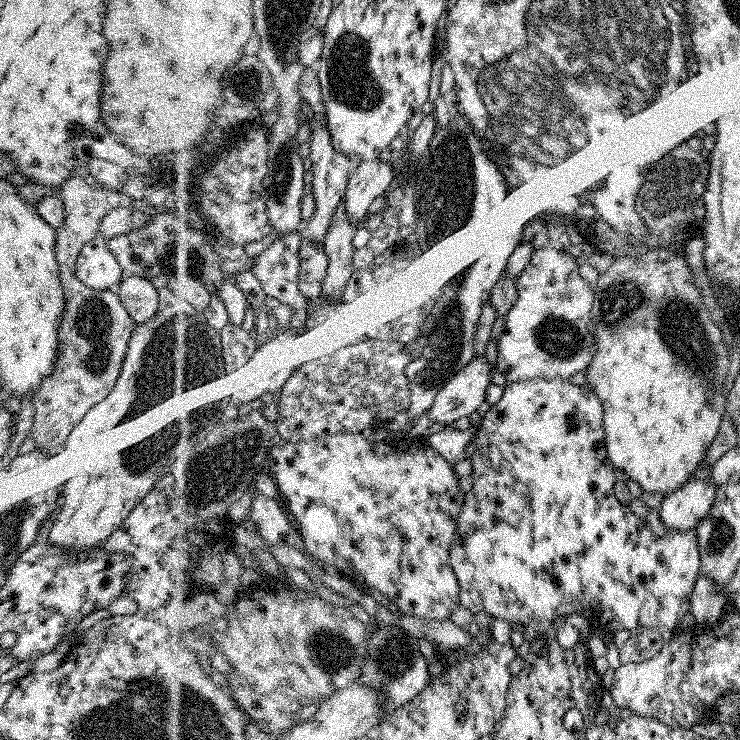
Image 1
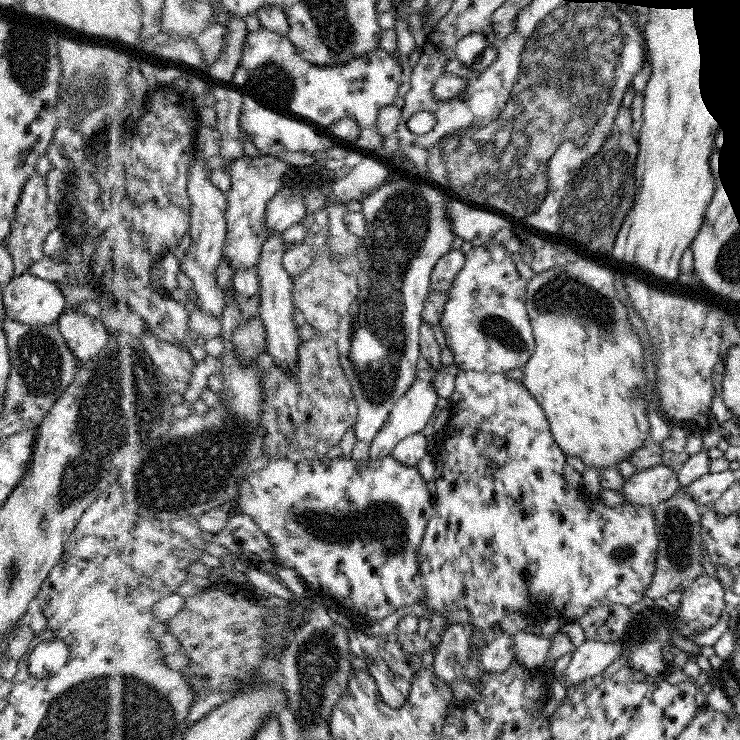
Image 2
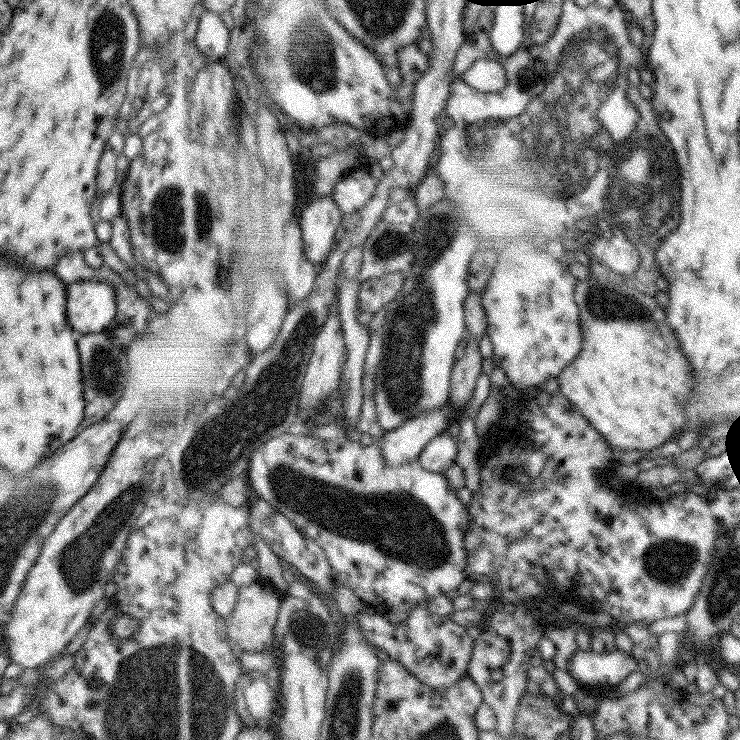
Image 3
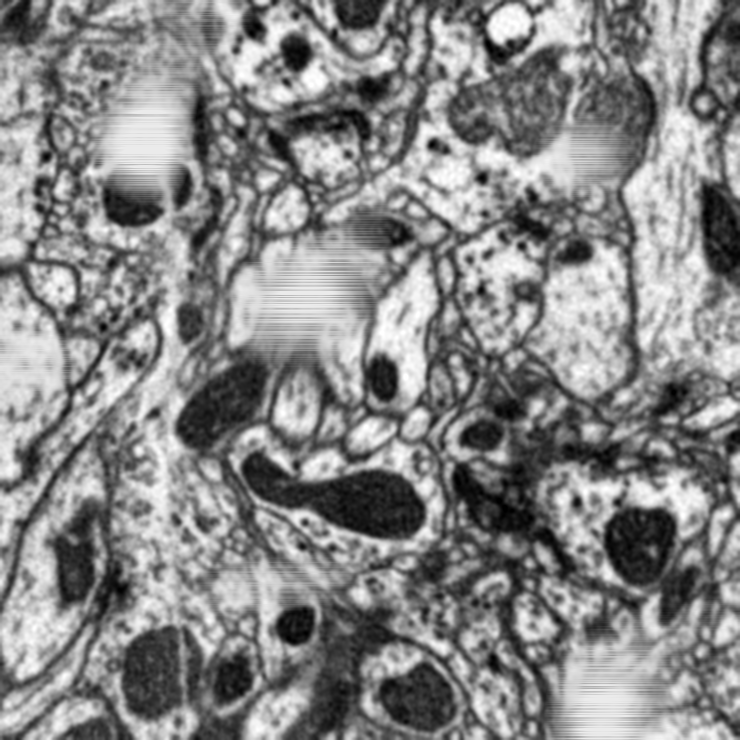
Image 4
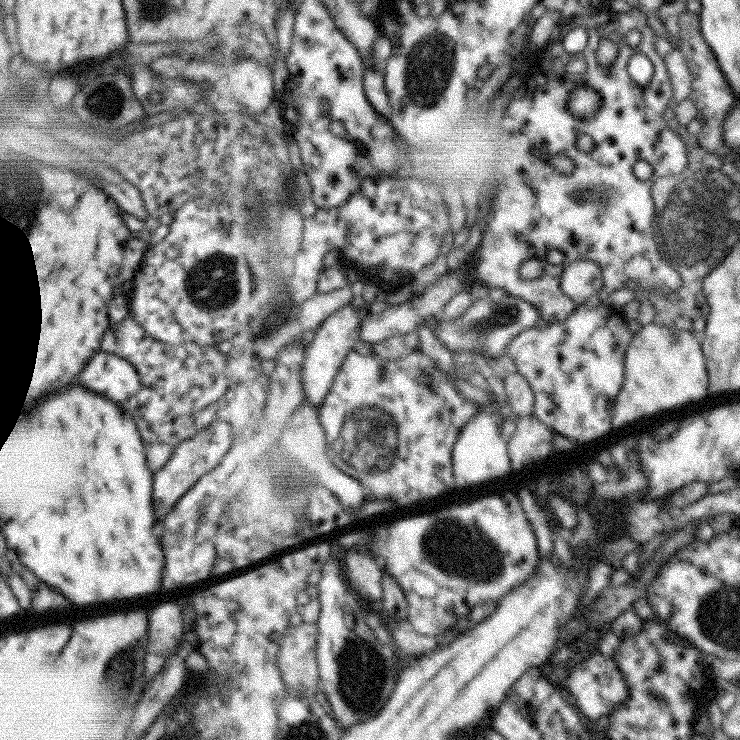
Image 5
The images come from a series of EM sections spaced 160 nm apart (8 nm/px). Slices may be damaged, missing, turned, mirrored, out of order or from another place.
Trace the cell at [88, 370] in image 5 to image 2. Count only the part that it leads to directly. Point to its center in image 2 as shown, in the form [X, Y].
[27, 300]

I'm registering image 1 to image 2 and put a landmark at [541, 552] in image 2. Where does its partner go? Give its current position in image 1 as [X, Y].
[582, 562]

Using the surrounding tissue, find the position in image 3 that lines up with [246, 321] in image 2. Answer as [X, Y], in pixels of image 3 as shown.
[305, 321]

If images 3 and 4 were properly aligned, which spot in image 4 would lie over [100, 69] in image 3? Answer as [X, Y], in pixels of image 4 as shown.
[50, 72]

